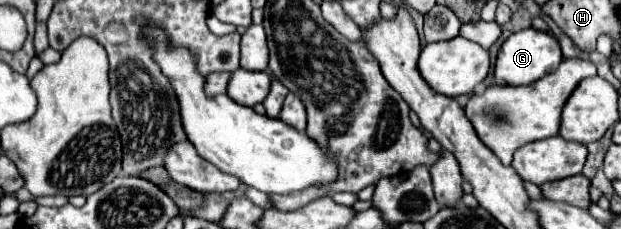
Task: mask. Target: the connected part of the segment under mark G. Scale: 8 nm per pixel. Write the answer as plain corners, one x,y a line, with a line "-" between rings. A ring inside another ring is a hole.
532,27
522,29
518,33
512,33
500,47
496,69
494,69
494,79
498,85
530,85
542,79
544,75
552,73
554,69
558,69
560,61
562,61
560,43
552,31
536,31

